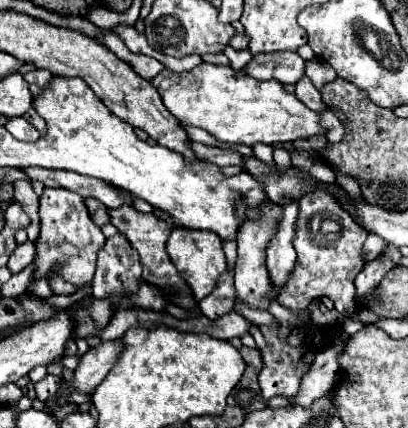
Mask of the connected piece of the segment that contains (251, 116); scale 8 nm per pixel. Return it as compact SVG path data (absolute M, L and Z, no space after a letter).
M203 63L187 73L163 69L151 79L151 83L159 91L163 105L183 125L205 129L225 145L271 145L325 133L319 125L319 113L307 109L275 79L257 81L241 71L233 71L231 67Z

